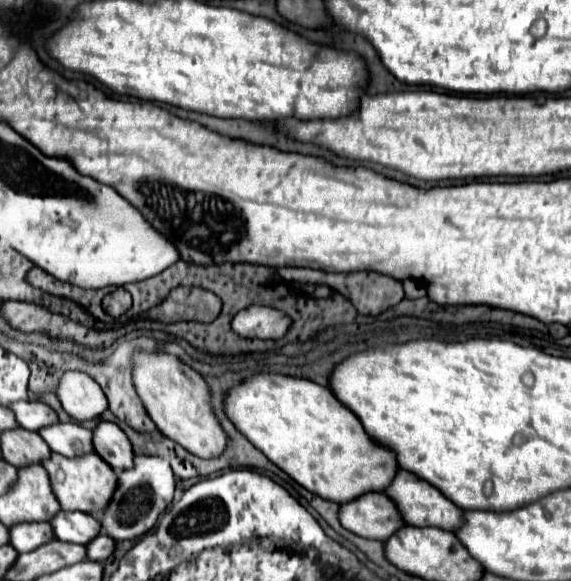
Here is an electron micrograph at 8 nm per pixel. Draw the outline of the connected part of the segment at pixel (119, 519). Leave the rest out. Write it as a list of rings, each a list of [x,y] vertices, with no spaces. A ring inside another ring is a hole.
[[[137,455],[133,459],[133,467],[121,471],[117,477],[117,489],[101,515],[101,531],[113,537],[115,541],[135,539],[147,533],[155,525],[163,509],[171,503],[175,491],[175,477],[169,463],[153,455]]]

